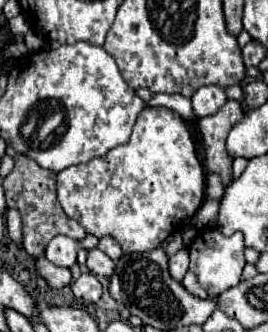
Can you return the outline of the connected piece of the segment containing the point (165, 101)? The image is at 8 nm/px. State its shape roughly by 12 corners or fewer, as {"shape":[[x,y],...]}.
{"shape":[[154,95],[148,105],[172,109],[184,121],[194,119],[190,99],[182,95]]}

